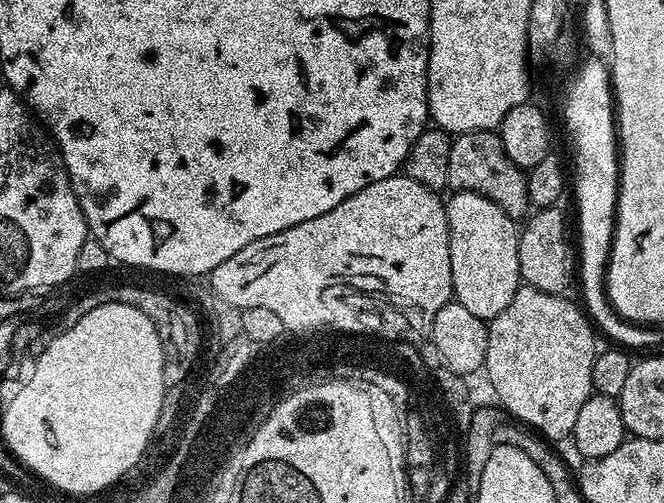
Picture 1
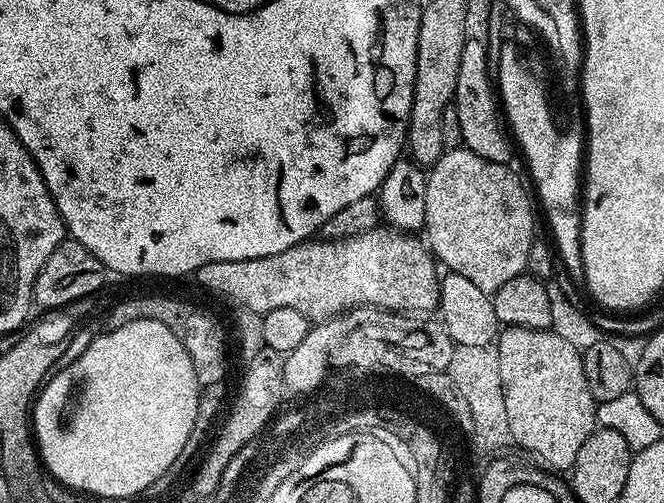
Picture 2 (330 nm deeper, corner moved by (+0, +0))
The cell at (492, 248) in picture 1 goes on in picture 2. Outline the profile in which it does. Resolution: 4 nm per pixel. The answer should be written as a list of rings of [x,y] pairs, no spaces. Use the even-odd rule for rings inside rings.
[[[461,146],[445,150],[427,173],[426,218],[422,232],[432,255],[443,267],[445,264],[448,272],[462,274],[462,278],[474,282],[478,290],[489,294],[506,286],[510,278],[525,275],[530,246],[538,236],[536,216],[532,213],[533,197],[530,192],[528,197],[523,182],[510,169],[508,164],[490,162]]]

